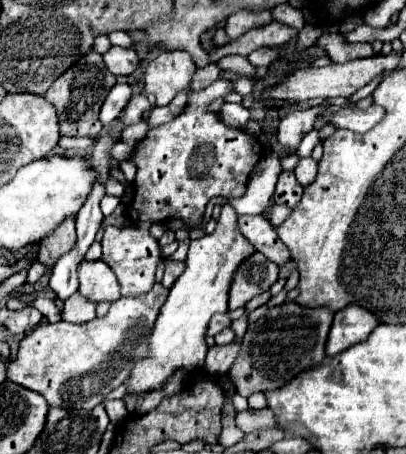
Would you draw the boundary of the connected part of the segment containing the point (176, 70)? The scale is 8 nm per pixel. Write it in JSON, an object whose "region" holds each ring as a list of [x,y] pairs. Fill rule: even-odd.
{"region":[[[185,50],[162,52],[156,56],[144,74],[146,92],[154,94],[156,106],[166,106],[180,90],[190,88],[190,78],[196,66],[191,55]]]}

